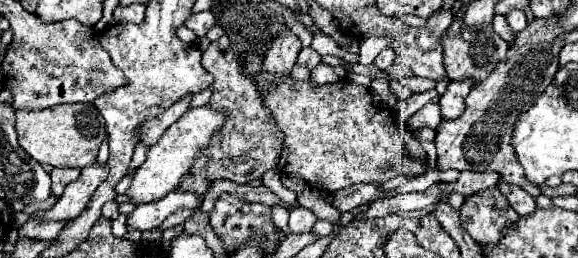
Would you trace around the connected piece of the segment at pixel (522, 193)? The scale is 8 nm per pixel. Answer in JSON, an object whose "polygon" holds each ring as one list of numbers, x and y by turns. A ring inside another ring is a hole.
{"polygon":[[500,184,500,192,504,192,504,196,508,198,508,202,512,204,512,208,520,214,520,216,530,216,532,212,536,212,536,200,520,186,514,184]]}

